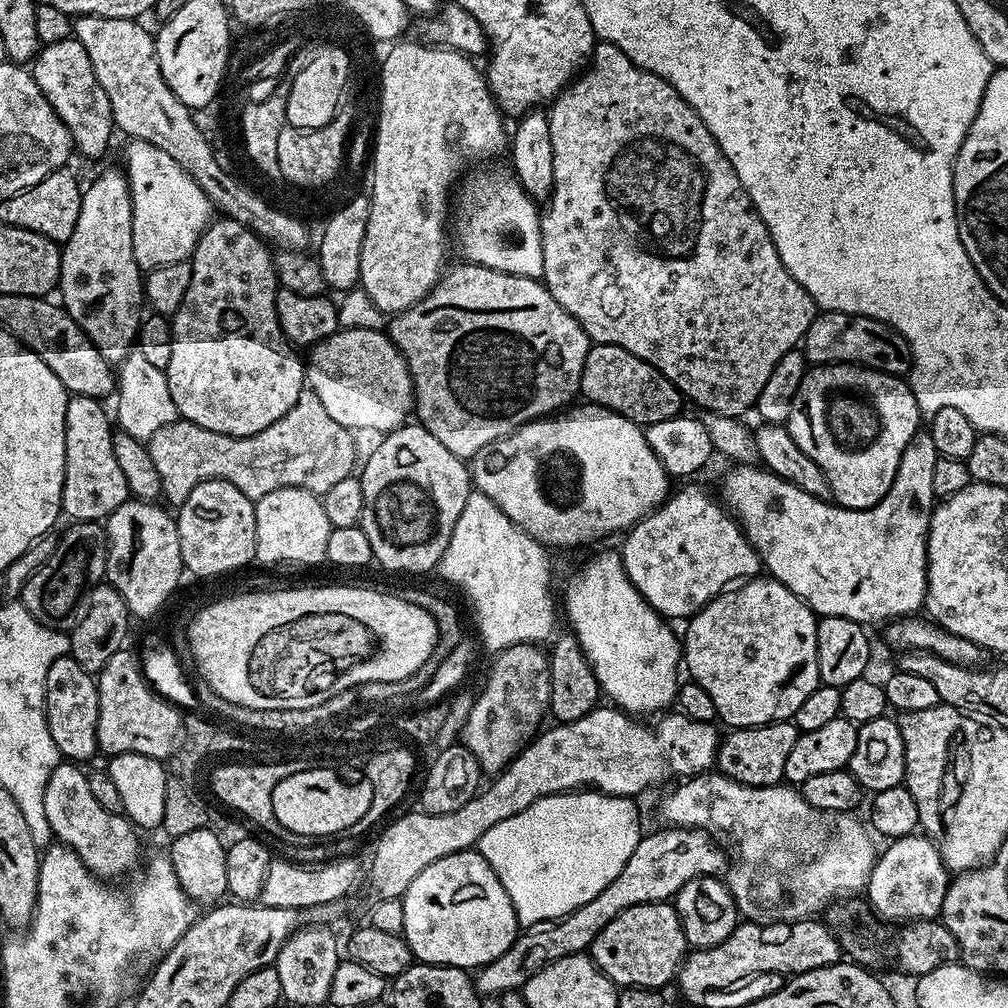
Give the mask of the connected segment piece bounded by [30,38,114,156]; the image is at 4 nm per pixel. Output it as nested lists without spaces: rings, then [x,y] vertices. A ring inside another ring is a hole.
[[[75,38],[43,45],[31,61],[30,71],[34,82],[38,82],[38,90],[42,90],[72,136],[75,151],[84,156],[102,155],[114,133],[110,98],[106,98],[106,90],[102,90],[102,82],[98,82],[83,46]]]

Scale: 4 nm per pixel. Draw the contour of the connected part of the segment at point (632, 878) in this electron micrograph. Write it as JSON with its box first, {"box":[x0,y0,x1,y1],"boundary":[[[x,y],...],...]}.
{"box":[474,826,725,998],"boundary":[[[668,826],[663,830],[665,832],[652,832],[649,836],[648,833],[641,835],[638,846],[634,846],[634,854],[630,854],[626,866],[622,866],[622,874],[618,874],[618,878],[614,878],[614,882],[610,882],[610,886],[606,886],[606,890],[602,890],[602,894],[590,898],[590,902],[586,902],[586,906],[578,906],[578,910],[561,916],[559,920],[543,920],[537,924],[527,925],[517,935],[510,950],[506,950],[506,954],[502,954],[502,958],[498,958],[479,969],[475,973],[474,983],[481,997],[499,998],[505,992],[523,989],[528,977],[544,965],[554,962],[558,958],[587,953],[591,949],[594,938],[598,938],[598,934],[602,934],[602,930],[606,930],[606,926],[610,922],[614,922],[614,918],[618,918],[618,914],[622,914],[622,910],[630,910],[630,906],[638,906],[639,904],[662,904],[671,901],[677,890],[686,882],[693,880],[694,877],[715,876],[725,871],[724,852],[712,841],[713,837],[704,829]]]}

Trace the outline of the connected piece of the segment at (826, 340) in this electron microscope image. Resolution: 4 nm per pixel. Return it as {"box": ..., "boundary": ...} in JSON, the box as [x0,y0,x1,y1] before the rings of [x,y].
{"box":[802,311,912,377],"boundary":[[[821,311],[816,321],[806,330],[802,341],[804,359],[809,365],[859,364],[862,368],[877,368],[891,376],[903,377],[912,371],[912,347],[886,322],[851,316],[845,312]]]}

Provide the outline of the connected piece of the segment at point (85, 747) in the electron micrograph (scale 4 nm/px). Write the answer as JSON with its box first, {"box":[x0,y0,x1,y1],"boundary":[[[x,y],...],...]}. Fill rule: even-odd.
{"box":[44,655,98,762],"boundary":[[[72,655],[59,656],[50,662],[44,683],[44,713],[50,738],[58,746],[61,757],[68,762],[88,760],[98,752],[98,686],[93,673],[82,670]]]}

